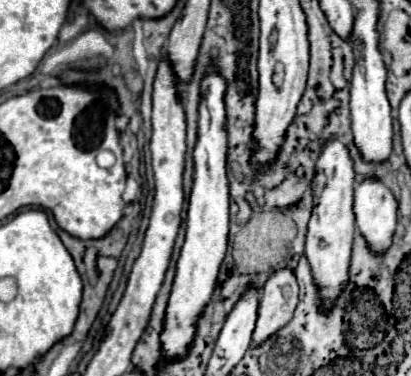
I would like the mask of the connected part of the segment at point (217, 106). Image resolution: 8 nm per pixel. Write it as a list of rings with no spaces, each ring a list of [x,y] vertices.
[[[209,67],[201,81],[201,103],[199,103],[199,133],[193,151],[195,175],[189,197],[187,235],[177,261],[177,275],[167,305],[165,329],[161,333],[163,353],[167,359],[185,357],[189,343],[195,337],[195,323],[209,303],[217,283],[217,273],[227,251],[229,233],[229,177],[227,177],[227,109],[225,109],[225,77],[217,67]]]

